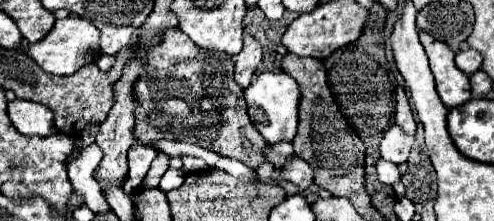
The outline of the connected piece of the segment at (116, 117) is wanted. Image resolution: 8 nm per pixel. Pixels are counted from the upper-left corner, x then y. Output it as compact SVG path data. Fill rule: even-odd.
M145 56L141 58L133 58L125 70L123 70L123 78L115 84L115 104L107 116L107 120L99 126L99 132L95 136L95 144L103 150L103 160L97 166L97 170L93 172L93 178L99 182L101 192L105 192L109 186L123 186L125 178L127 178L127 152L129 148L135 144L133 140L133 126L135 126L135 118L133 118L133 110L135 110L135 100L133 100L133 84L139 78L139 74L145 70Z

